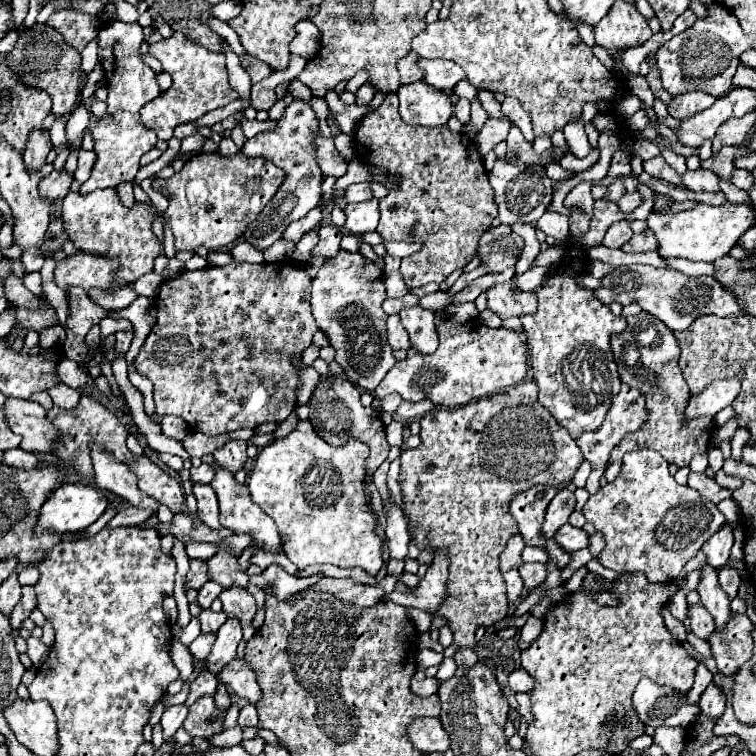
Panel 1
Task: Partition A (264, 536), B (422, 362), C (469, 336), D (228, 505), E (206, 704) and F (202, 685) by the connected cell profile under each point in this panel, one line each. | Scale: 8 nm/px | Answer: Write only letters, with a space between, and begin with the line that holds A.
A D
B C
E
F

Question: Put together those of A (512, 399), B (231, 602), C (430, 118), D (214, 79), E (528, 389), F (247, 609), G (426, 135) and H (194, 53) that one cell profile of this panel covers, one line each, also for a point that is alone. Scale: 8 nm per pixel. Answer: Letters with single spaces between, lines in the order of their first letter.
A E
B F
C
D H
G

